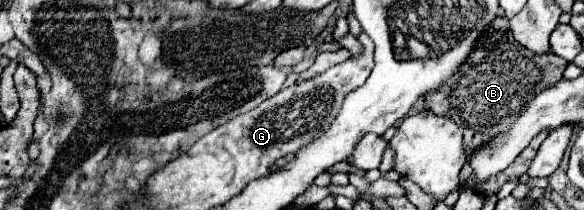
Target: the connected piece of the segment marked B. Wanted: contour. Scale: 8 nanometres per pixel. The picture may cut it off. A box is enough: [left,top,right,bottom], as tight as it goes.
[426,17,568,183]

